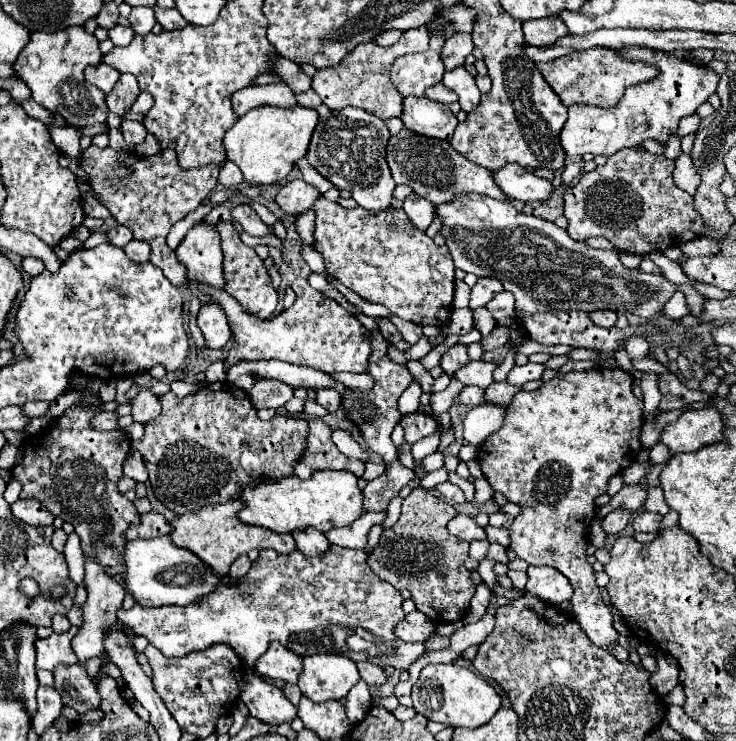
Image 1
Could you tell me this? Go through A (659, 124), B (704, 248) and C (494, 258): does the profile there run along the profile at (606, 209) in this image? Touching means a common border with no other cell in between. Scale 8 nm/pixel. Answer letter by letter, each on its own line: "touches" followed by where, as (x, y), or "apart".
A: touches (623, 149)
B: touches (692, 239)
C: touches (572, 237)

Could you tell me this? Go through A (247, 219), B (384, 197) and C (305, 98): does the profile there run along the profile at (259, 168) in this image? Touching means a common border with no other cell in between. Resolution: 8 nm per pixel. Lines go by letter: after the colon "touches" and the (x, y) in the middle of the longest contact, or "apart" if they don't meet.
A: apart
B: touches (312, 132)
C: touches (306, 106)

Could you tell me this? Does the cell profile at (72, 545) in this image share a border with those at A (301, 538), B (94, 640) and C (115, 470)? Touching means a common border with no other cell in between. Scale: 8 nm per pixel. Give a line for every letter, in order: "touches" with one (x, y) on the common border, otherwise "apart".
A: apart
B: touches (83, 570)
C: touches (80, 542)

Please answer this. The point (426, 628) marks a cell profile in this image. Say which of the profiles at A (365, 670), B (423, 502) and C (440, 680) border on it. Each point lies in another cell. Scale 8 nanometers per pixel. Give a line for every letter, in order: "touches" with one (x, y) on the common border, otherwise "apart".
A: apart
B: touches (426, 616)
C: apart

